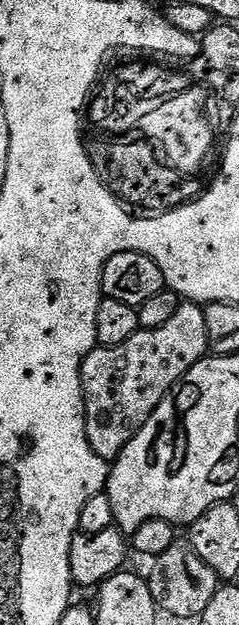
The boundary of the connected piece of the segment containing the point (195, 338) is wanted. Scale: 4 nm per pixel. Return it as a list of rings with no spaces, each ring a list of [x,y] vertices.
[[[187,301],[181,302],[178,313],[174,313],[174,317],[158,329],[136,331],[130,341],[122,341],[122,345],[117,347],[96,346],[85,357],[80,374],[84,390],[84,416],[88,419],[86,433],[94,453],[109,461],[116,460],[122,449],[126,449],[126,445],[130,445],[130,441],[140,432],[142,425],[150,421],[154,409],[158,409],[164,398],[180,384],[182,377],[186,377],[198,361],[205,359],[209,354],[208,347],[210,340],[206,333],[204,308],[199,303]]]

